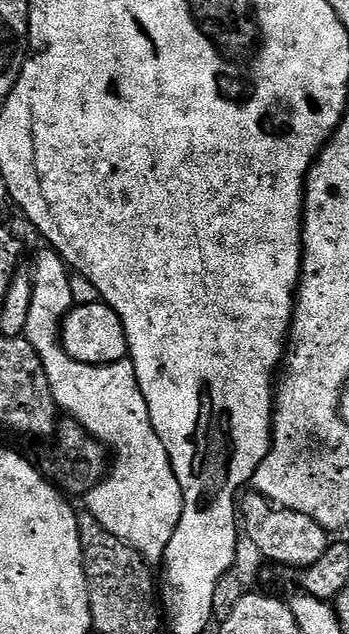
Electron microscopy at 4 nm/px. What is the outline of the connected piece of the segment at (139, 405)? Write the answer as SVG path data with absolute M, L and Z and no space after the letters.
M44 249L38 252L37 263L31 269L31 308L23 336L35 348L39 360L43 360L47 384L51 384L51 396L55 396L58 411L66 410L69 413L66 415L111 455L107 476L84 495L84 509L102 522L111 536L119 536L119 540L131 544L146 562L164 563L167 544L171 544L171 535L179 528L179 516L183 516L183 488L175 478L167 448L163 448L163 440L159 440L159 432L151 424L151 412L147 412L147 400L143 400L132 361L92 366L67 356L61 347L61 323L75 305L71 296L71 270L56 250Z

